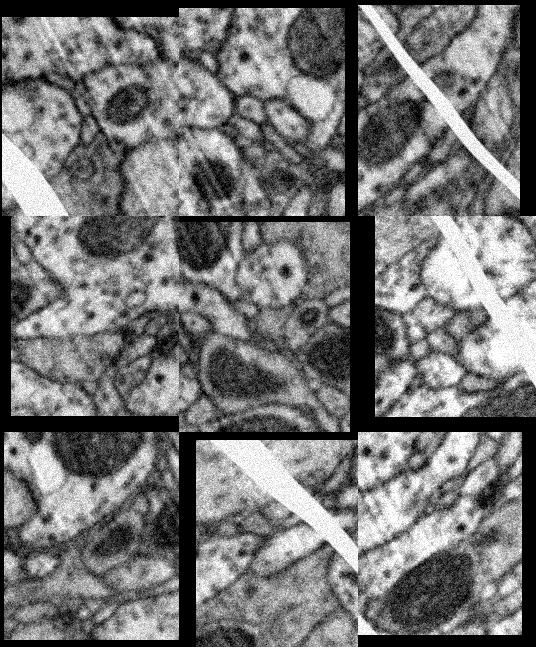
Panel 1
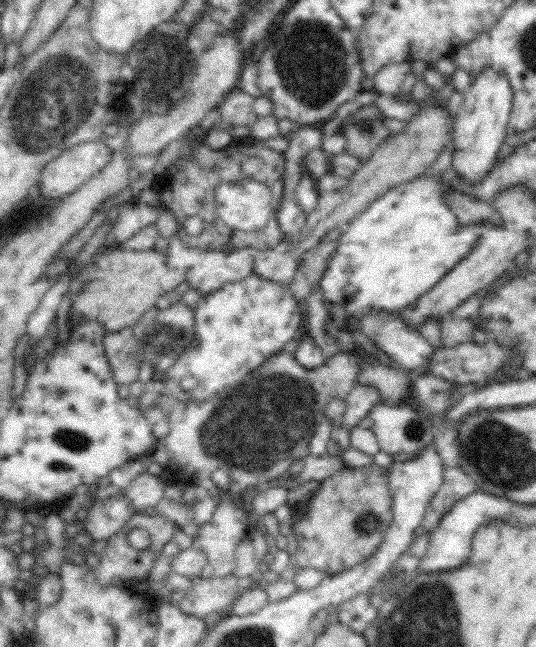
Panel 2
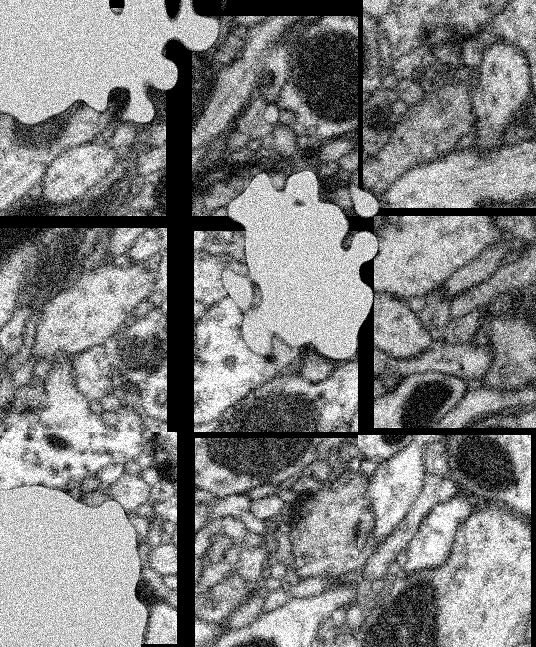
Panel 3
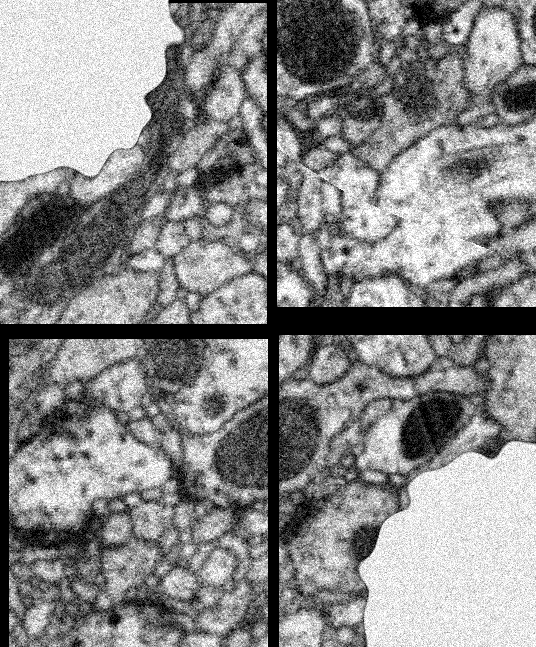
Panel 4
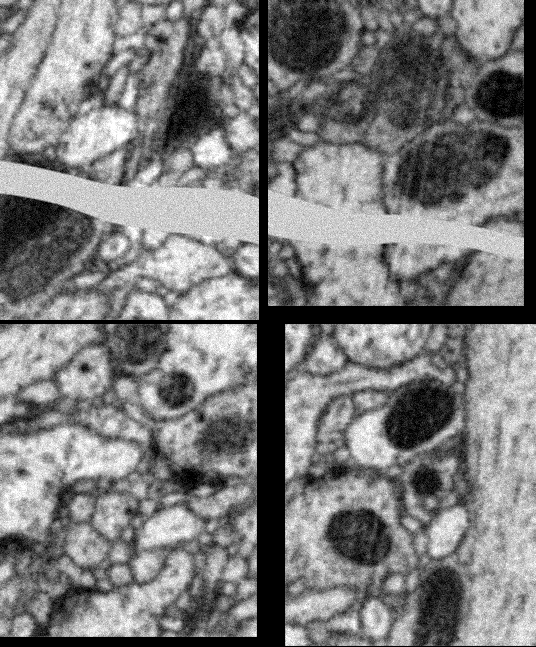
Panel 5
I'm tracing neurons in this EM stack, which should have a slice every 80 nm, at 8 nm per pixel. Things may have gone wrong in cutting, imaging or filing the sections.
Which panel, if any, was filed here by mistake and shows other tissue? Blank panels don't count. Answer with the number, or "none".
1

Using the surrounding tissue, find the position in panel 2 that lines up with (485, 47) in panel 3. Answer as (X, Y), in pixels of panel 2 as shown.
(469, 57)

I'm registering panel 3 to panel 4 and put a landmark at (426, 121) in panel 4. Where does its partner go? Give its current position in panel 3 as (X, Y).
(435, 137)

